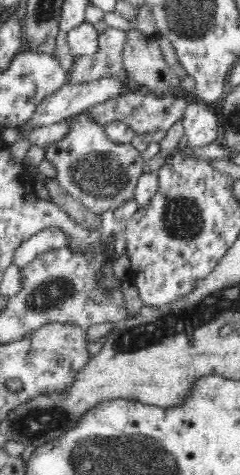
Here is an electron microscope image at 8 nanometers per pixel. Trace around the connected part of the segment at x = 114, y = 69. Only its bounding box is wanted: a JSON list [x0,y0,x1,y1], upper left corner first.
[65,26,128,86]

